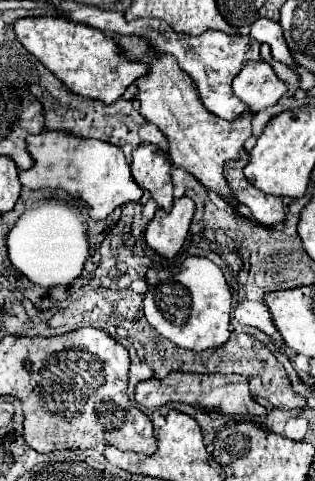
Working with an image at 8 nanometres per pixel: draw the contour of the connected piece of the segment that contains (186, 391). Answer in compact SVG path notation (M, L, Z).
M171 372L163 380L149 378L135 386L135 400L145 408L161 408L167 402L187 402L203 410L217 410L221 414L241 414L247 416L247 396L249 382L239 374L189 374L189 372Z

